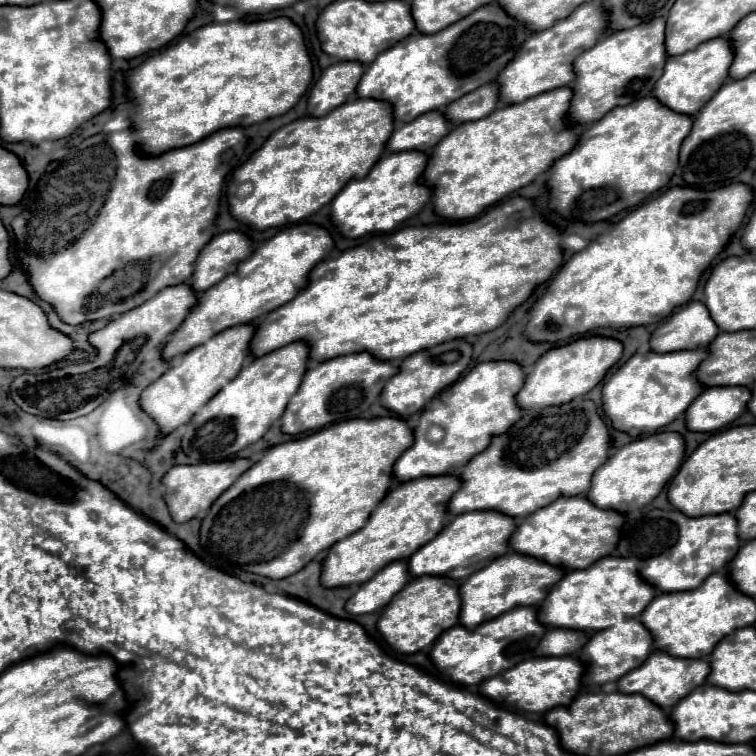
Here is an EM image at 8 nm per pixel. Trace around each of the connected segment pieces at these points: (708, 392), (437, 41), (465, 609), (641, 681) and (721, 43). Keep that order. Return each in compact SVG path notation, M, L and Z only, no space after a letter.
M746 386L706 388L686 410L686 422L696 432L716 432L732 424L748 406L752 390Z
M492 2L488 6L482 6L480 10L474 10L468 18L462 18L460 22L448 26L448 30L440 30L436 34L420 34L418 30L414 30L408 38L404 38L390 50L378 54L378 58L368 64L356 94L360 98L376 98L394 104L394 120L398 128L430 110L444 110L448 102L454 102L456 98L496 80L496 74L500 74L500 70L508 66L508 62L516 56L516 50L520 50L520 46L530 36L532 30L528 30L524 22L510 16L498 2Z
M508 552L496 558L486 568L472 574L466 582L462 582L460 624L478 626L480 622L492 620L508 610L514 610L520 606L538 606L540 602L544 602L544 594L548 594L548 590L552 590L552 586L560 582L562 576L564 576L564 568L560 566L540 562L538 558L528 558L526 554Z
M652 652L640 668L628 672L626 676L622 676L618 680L618 688L624 694L646 696L662 710L672 710L676 706L676 702L680 702L680 698L684 698L684 694L688 694L688 690L694 690L696 686L704 684L706 678L708 678L708 662L706 660L676 658L676 656L670 656L666 652Z
M712 38L700 44L696 50L684 52L676 58L668 58L664 74L654 86L654 96L674 112L692 116L728 80L728 66L732 66L732 46L728 46L728 38Z

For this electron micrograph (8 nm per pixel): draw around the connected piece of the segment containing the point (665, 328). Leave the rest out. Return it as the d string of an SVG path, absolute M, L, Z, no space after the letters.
M690 302L678 312L674 312L654 334L652 350L654 352L674 352L674 350L692 350L708 346L720 328L712 318L708 318L708 308L704 302Z

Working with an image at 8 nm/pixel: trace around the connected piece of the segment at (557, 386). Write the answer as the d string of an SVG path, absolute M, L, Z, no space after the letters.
M606 336L578 338L570 344L550 348L528 372L524 388L516 394L516 400L524 410L530 410L536 406L542 406L542 408L560 406L578 396L584 396L596 384L602 382L606 372L620 360L622 352L624 352L622 342L614 340L614 338L606 338Z

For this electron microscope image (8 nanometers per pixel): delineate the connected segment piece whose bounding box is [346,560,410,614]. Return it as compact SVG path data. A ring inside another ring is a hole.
M404 560L392 562L352 594L352 598L346 602L346 610L350 614L378 612L388 606L388 602L404 588L408 580L408 564Z

